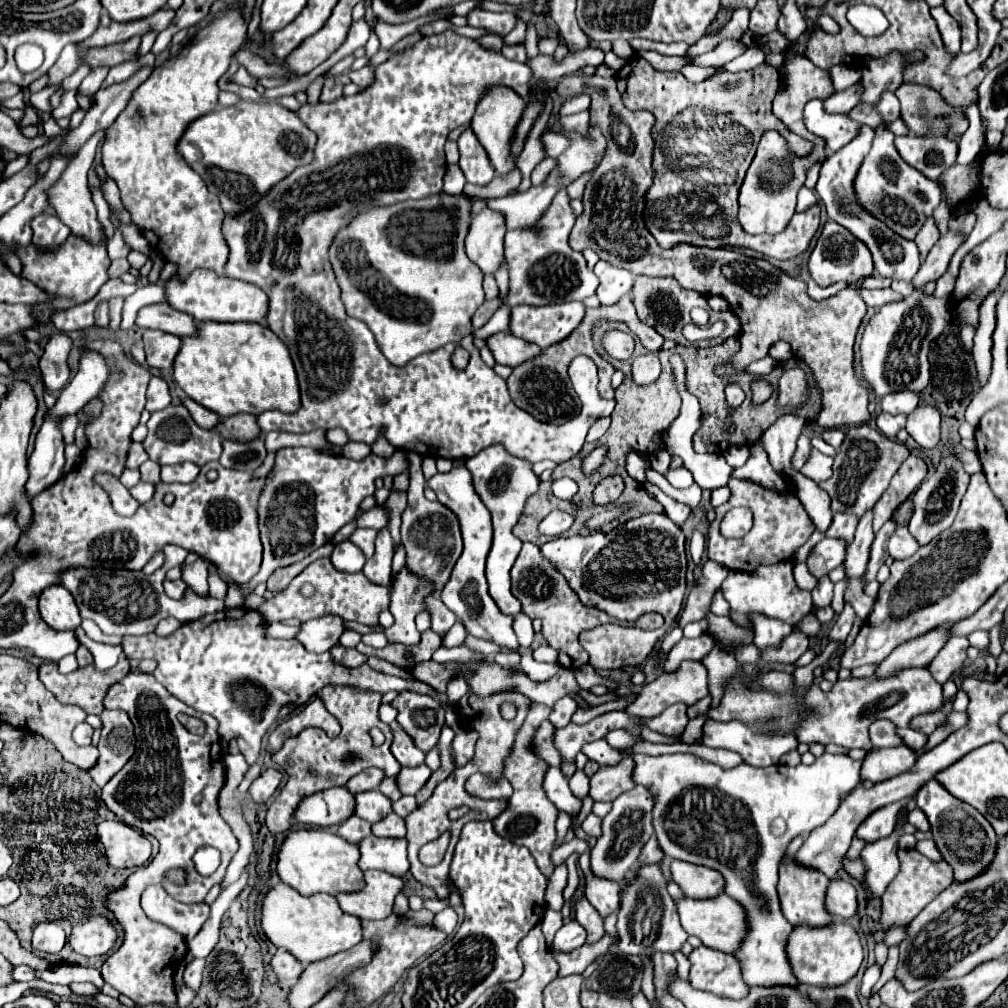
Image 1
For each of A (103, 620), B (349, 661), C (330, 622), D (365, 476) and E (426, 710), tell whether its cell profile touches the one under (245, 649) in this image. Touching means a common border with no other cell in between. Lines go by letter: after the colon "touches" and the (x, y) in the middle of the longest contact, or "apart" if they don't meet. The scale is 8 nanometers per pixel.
A: touches (203, 616)
B: touches (344, 665)
C: touches (308, 650)
D: touches (234, 608)
E: touches (421, 693)

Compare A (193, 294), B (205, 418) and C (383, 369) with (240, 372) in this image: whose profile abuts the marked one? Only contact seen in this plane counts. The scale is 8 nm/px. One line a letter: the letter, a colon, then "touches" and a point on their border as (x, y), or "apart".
A: touches (232, 321)
B: touches (202, 405)
C: touches (298, 384)

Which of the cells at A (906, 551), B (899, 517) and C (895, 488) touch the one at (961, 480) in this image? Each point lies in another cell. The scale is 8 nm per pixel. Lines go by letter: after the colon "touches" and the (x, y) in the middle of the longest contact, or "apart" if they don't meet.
A: touches (913, 537)
B: touches (912, 513)
C: touches (919, 484)

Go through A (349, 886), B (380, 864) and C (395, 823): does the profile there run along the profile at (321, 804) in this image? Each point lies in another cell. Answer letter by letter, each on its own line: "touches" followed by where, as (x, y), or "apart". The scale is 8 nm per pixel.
A: touches (318, 828)
B: apart
C: apart

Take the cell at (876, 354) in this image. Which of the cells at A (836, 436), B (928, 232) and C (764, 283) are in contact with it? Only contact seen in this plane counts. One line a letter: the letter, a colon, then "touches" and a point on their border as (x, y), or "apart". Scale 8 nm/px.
A: apart
B: touches (931, 248)
C: touches (865, 381)

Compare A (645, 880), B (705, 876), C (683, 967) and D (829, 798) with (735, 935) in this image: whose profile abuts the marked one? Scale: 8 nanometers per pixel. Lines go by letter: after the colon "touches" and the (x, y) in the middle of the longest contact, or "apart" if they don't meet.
A: touches (680, 921)
B: touches (705, 898)
C: apart
D: touches (745, 917)

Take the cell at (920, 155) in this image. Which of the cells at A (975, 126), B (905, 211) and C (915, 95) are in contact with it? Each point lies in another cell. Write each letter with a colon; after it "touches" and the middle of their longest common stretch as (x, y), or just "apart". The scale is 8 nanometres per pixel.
A: touches (957, 151)
B: touches (910, 164)
C: touches (919, 134)

